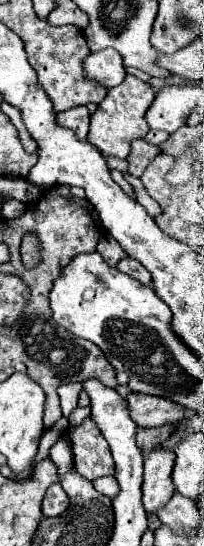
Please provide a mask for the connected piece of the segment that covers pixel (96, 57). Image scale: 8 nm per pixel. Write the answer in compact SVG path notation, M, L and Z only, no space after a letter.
M99 50L91 52L85 60L85 72L89 78L97 80L105 88L117 86L125 78L125 66L117 50Z

